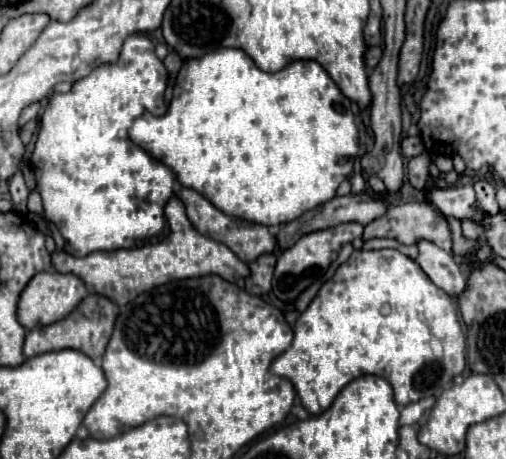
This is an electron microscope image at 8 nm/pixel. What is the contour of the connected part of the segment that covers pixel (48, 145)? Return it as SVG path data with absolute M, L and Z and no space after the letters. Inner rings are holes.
M133 34L125 40L119 60L115 64L97 66L89 76L77 80L67 94L55 92L49 104L45 106L43 116L39 120L37 142L35 142L29 166L37 178L37 192L43 200L47 220L51 220L55 226L63 226L63 224L67 226L67 228L59 228L59 232L65 238L65 250L69 254L73 256L89 254L95 248L107 246L107 244L111 246L111 250L113 246L117 250L133 248L135 240L157 236L163 230L165 226L163 208L167 200L173 196L175 174L165 164L157 162L145 150L135 145L130 140L128 132L133 120L139 118L143 112L151 112L155 116L165 114L167 110L165 98L163 98L165 86L167 86L167 70L163 62L155 56L152 39L145 34ZM73 228L79 232L77 238L81 242L77 242L77 238L73 236L75 232Z

